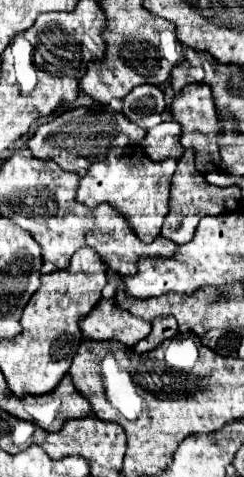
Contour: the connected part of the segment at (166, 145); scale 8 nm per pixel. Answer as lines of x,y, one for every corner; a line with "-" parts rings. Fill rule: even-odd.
165,121
149,129
145,143
143,143
145,155
149,155
153,161
163,161
167,157
179,159
185,151
185,147
181,147
181,141
179,141
181,131
183,127
177,121

